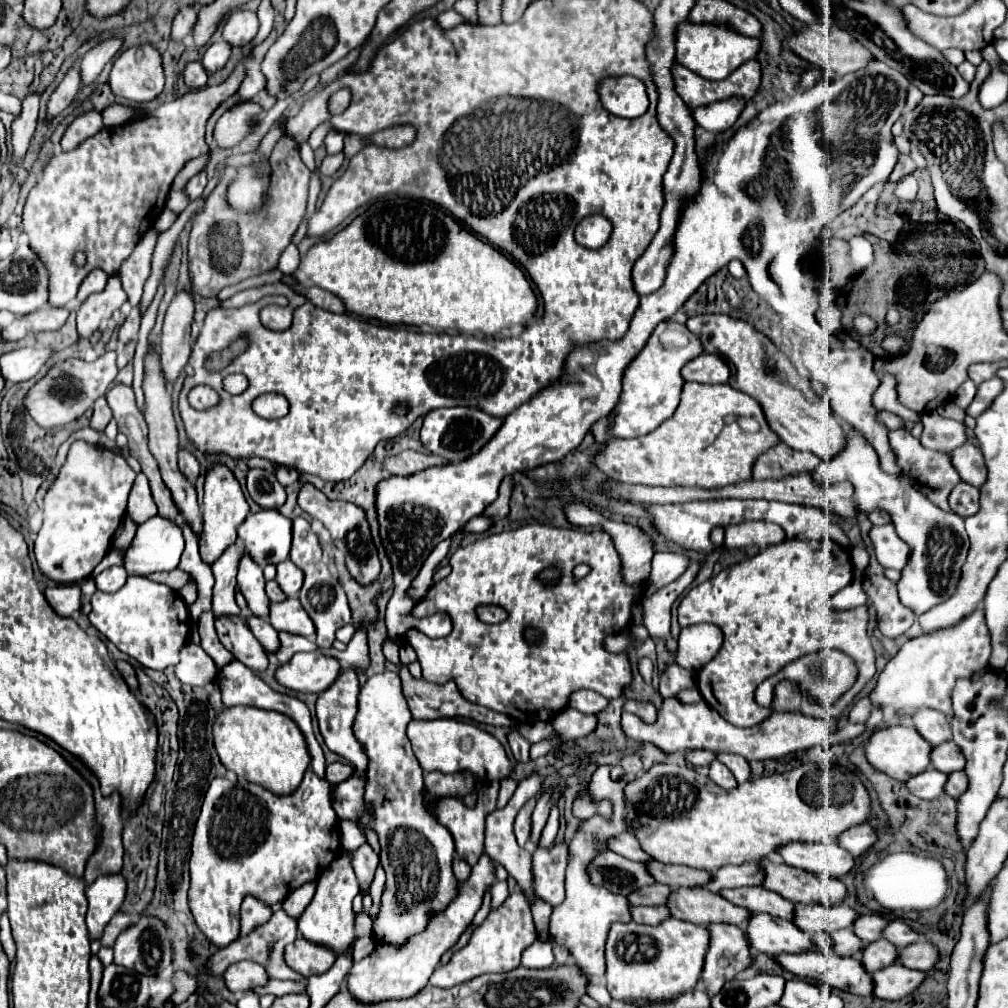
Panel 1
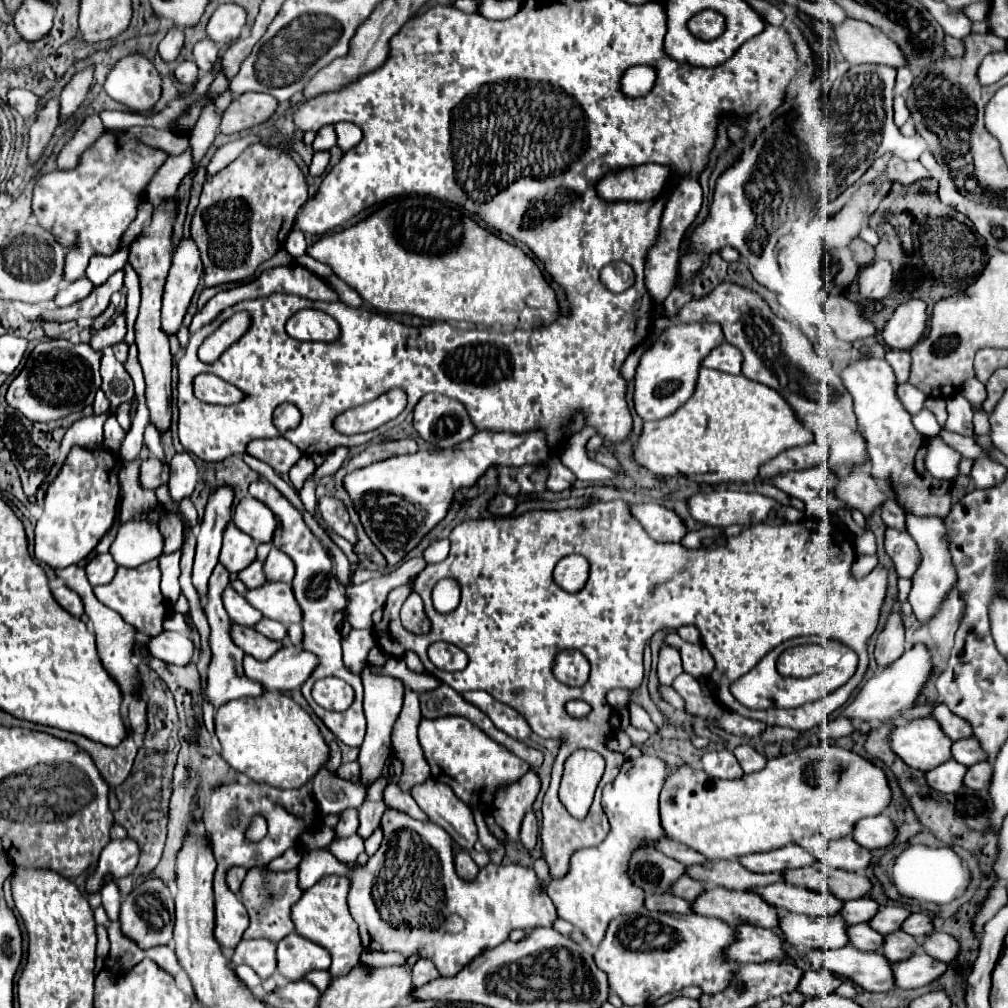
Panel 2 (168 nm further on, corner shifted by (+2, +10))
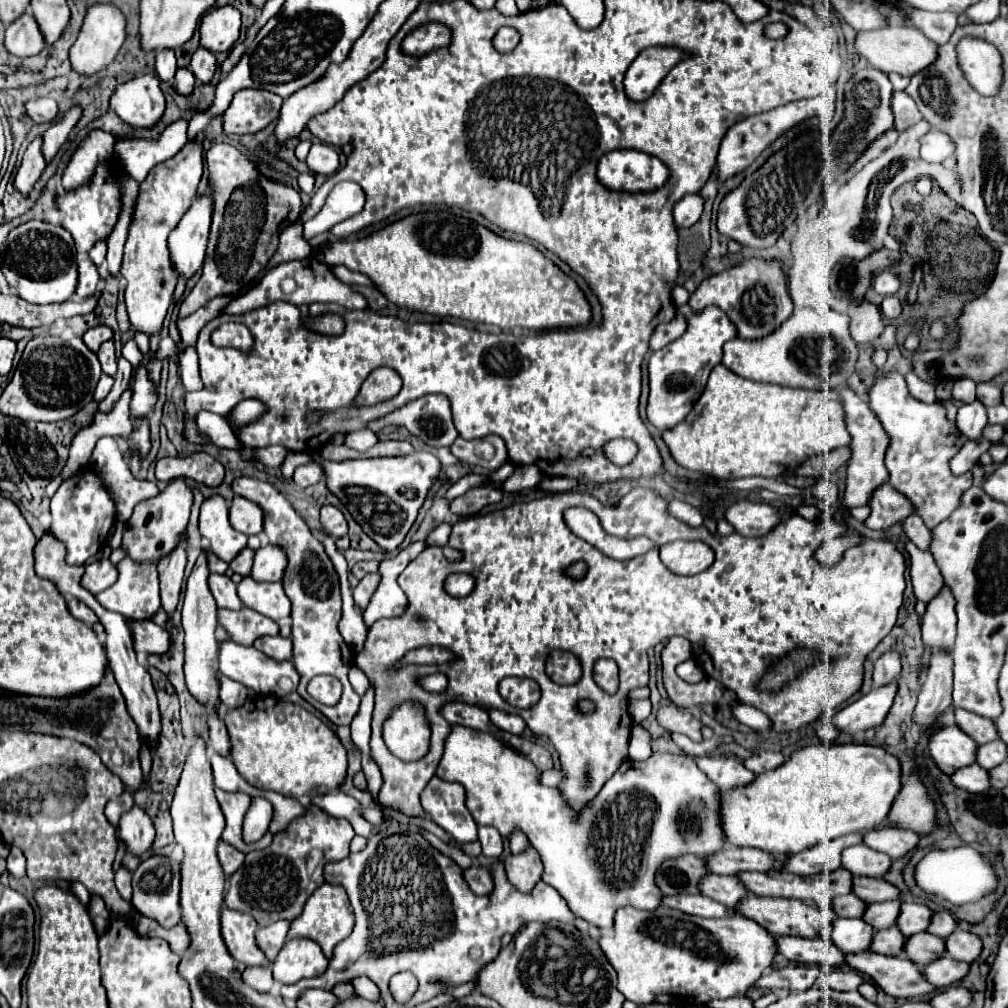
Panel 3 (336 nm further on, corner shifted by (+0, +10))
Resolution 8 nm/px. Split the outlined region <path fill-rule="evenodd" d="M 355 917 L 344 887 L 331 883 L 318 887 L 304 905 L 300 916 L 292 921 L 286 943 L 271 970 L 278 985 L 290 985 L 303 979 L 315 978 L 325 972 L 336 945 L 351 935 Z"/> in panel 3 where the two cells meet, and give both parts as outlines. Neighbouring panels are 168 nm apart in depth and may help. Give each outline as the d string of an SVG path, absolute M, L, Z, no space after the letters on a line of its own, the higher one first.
M331 883L318 887L304 905L300 916L292 921L287 939L304 938L318 943L326 958L331 959L336 945L351 935L355 926L355 917L350 900L344 887Z
M304 938L286 939L271 970L278 985L290 985L303 979L321 976L329 959L313 940Z

